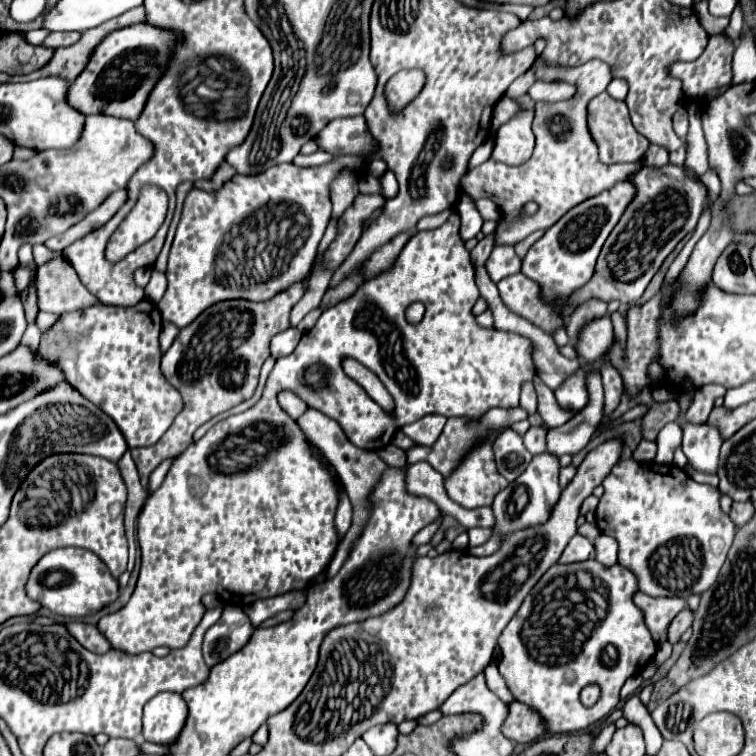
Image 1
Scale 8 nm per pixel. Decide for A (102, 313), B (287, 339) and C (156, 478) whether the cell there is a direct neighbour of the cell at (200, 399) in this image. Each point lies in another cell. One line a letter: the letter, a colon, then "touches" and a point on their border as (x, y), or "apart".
A: touches (175, 416)
B: touches (274, 335)
C: touches (155, 469)

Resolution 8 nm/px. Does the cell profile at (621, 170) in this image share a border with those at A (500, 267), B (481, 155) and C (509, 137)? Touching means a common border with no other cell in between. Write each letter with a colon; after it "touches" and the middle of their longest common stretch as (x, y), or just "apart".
A: touches (504, 245)
B: touches (480, 164)
C: touches (533, 148)

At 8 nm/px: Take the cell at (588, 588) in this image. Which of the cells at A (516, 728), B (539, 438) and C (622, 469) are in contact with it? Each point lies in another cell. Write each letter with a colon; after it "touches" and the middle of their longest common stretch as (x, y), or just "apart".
A: touches (535, 711)
B: apart
C: touches (632, 572)

